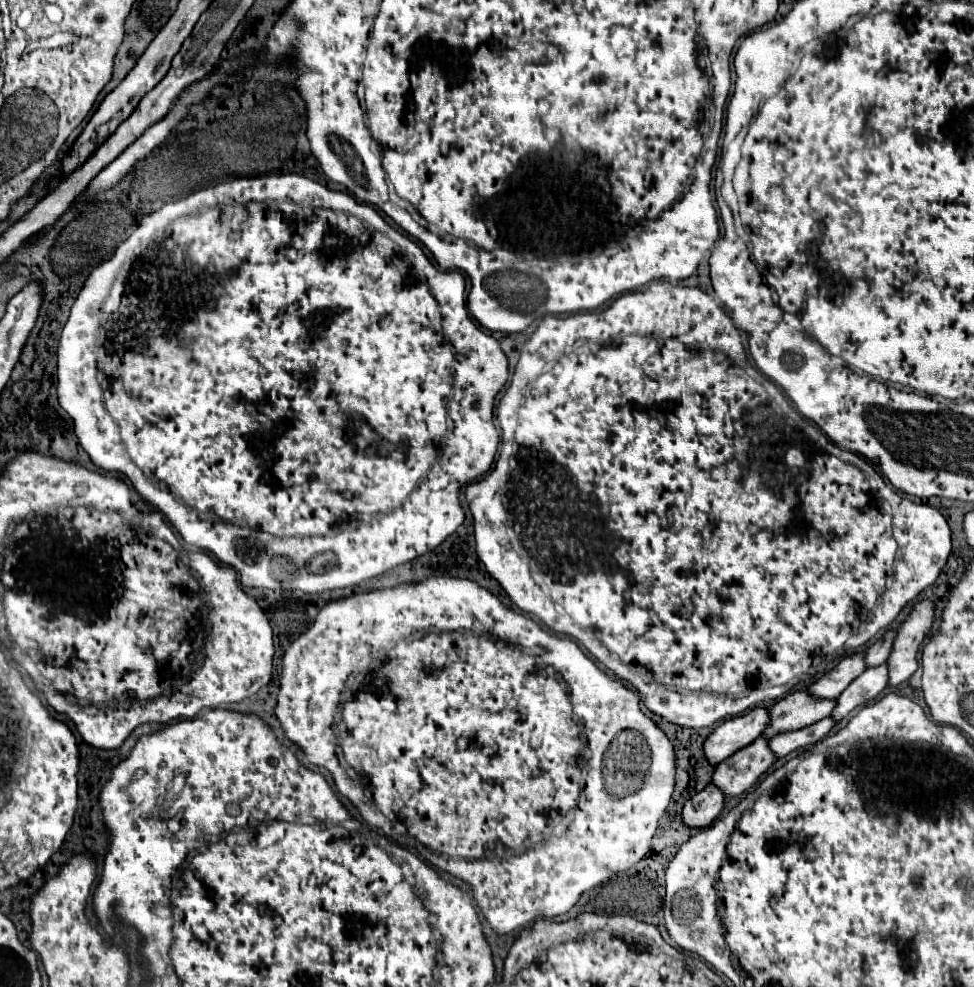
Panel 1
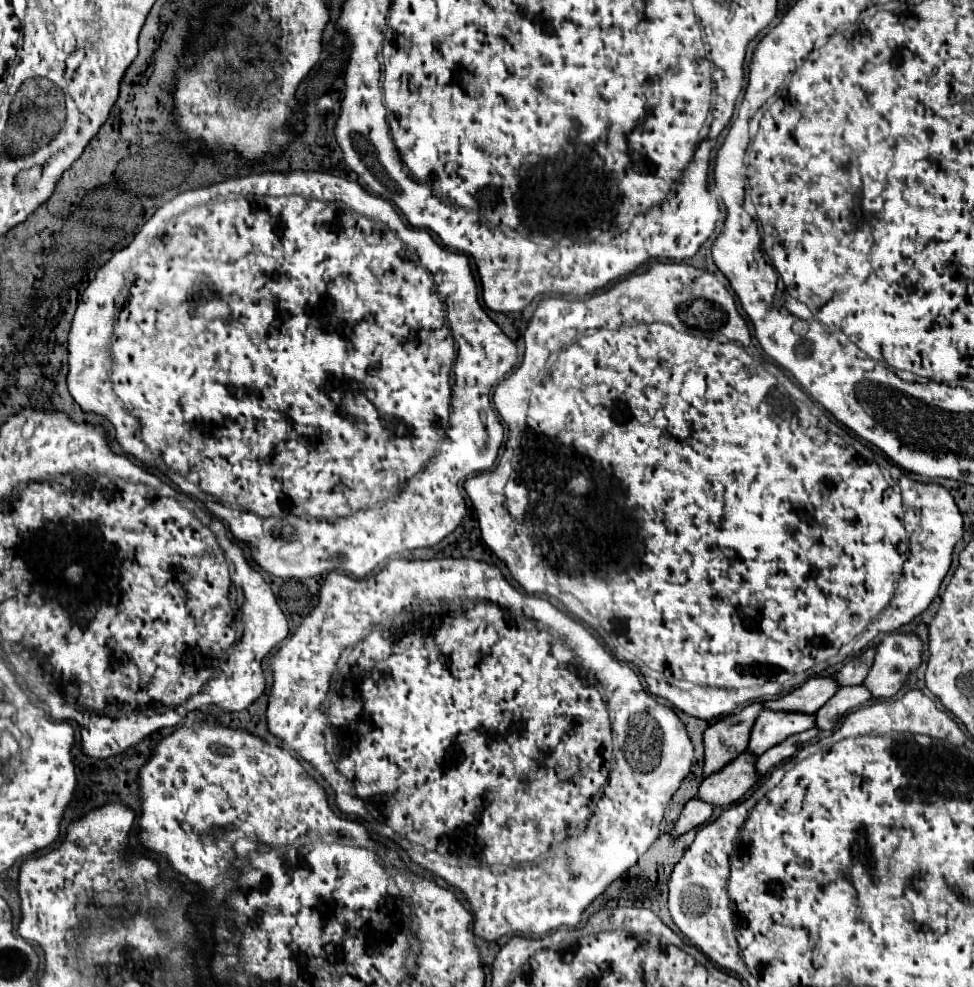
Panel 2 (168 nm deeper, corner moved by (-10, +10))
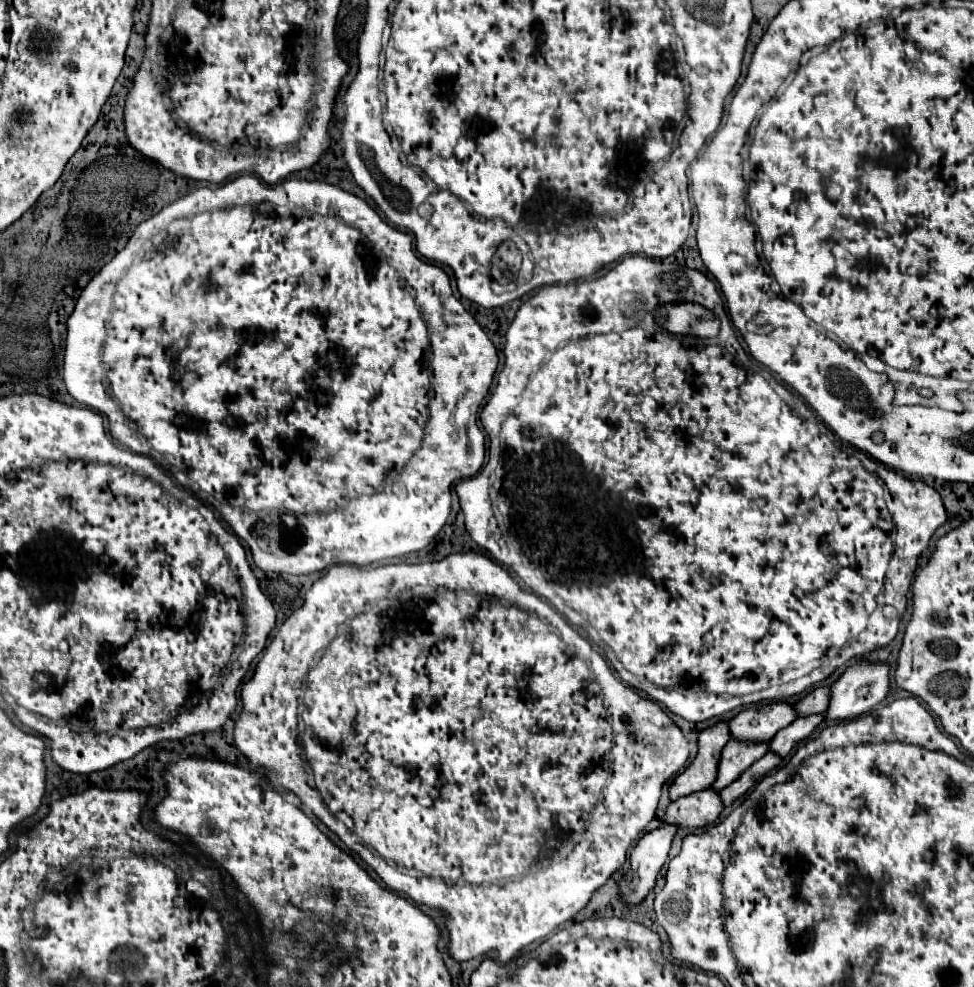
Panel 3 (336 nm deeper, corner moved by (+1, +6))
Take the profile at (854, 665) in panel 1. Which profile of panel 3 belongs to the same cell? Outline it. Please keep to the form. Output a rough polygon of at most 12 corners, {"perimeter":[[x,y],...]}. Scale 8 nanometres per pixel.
{"perimeter":[[787,703],[747,707],[729,721],[737,741],[765,743],[795,721]]}

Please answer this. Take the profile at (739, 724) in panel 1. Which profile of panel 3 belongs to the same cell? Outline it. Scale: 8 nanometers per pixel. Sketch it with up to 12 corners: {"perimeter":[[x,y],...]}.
{"perimeter":[[727,723],[699,735],[697,757],[669,787],[671,801],[711,787]]}

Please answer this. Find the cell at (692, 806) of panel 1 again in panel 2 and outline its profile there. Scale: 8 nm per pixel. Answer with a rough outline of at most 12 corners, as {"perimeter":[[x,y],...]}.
{"perimeter":[[690,799],[682,809],[672,837],[700,827],[712,817],[714,805]]}

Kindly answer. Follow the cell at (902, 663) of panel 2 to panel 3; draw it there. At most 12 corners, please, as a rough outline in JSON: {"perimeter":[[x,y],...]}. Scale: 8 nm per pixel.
{"perimeter":[[859,661],[831,685],[825,719],[867,713],[889,691],[889,665]]}

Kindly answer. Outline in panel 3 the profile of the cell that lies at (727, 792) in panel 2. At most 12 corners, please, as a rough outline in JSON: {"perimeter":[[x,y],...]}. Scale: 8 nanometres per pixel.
{"perimeter":[[713,789],[669,803],[661,819],[701,829],[715,823],[721,811]]}

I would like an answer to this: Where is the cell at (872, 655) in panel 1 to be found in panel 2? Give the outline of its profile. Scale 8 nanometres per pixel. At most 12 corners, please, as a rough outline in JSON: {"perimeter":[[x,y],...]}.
{"perimeter":[[876,647],[850,659],[838,673],[840,685],[858,685],[872,669]]}

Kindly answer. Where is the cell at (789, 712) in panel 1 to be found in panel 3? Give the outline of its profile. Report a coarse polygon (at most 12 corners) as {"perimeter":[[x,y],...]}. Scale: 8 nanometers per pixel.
{"perimeter":[[729,741],[713,791],[723,791],[765,753],[761,745]]}

